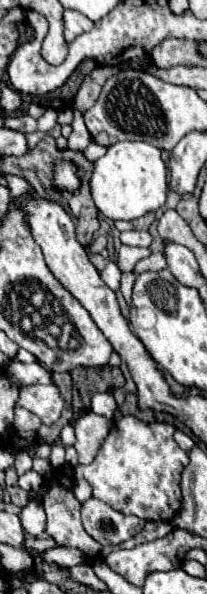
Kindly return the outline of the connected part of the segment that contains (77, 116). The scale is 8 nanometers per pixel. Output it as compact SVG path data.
M74 111L74 123L72 123L72 135L68 139L68 147L74 151L84 151L88 147L88 143L92 141L86 125L84 125L84 117L80 111Z

